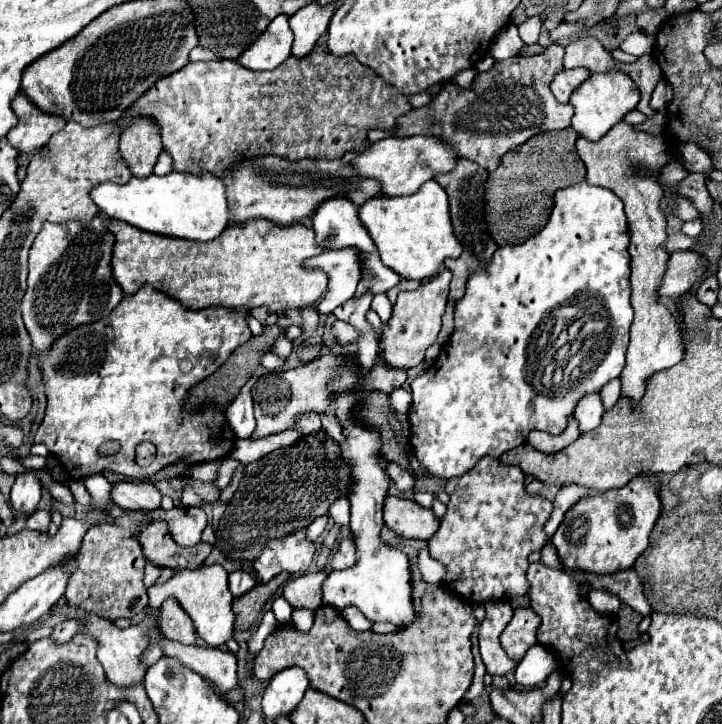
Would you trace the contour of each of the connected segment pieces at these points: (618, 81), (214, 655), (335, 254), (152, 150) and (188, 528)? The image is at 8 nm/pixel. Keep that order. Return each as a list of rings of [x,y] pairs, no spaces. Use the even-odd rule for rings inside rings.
[[[619,71],[609,73],[593,73],[589,81],[585,81],[579,91],[571,95],[571,105],[575,107],[575,117],[571,127],[577,131],[579,137],[585,137],[589,141],[599,141],[617,121],[623,121],[623,117],[633,111],[639,103],[639,89],[635,81]]]
[[[153,633],[151,643],[161,643],[167,657],[179,657],[183,665],[191,665],[195,673],[209,679],[219,691],[231,691],[237,685],[237,657],[229,651],[179,645],[161,633]]]
[[[353,249],[343,251],[323,251],[307,261],[303,261],[305,269],[321,269],[329,277],[327,293],[323,301],[317,305],[319,313],[327,315],[335,307],[349,301],[355,293],[355,287],[359,283],[359,253]]]
[[[145,117],[129,119],[119,139],[119,155],[125,159],[133,177],[149,177],[161,151],[159,127]]]
[[[159,507],[155,511],[149,511],[147,515],[151,515],[153,521],[169,523],[169,535],[181,547],[197,545],[207,525],[205,511],[199,507],[173,507],[171,511],[165,511]]]

